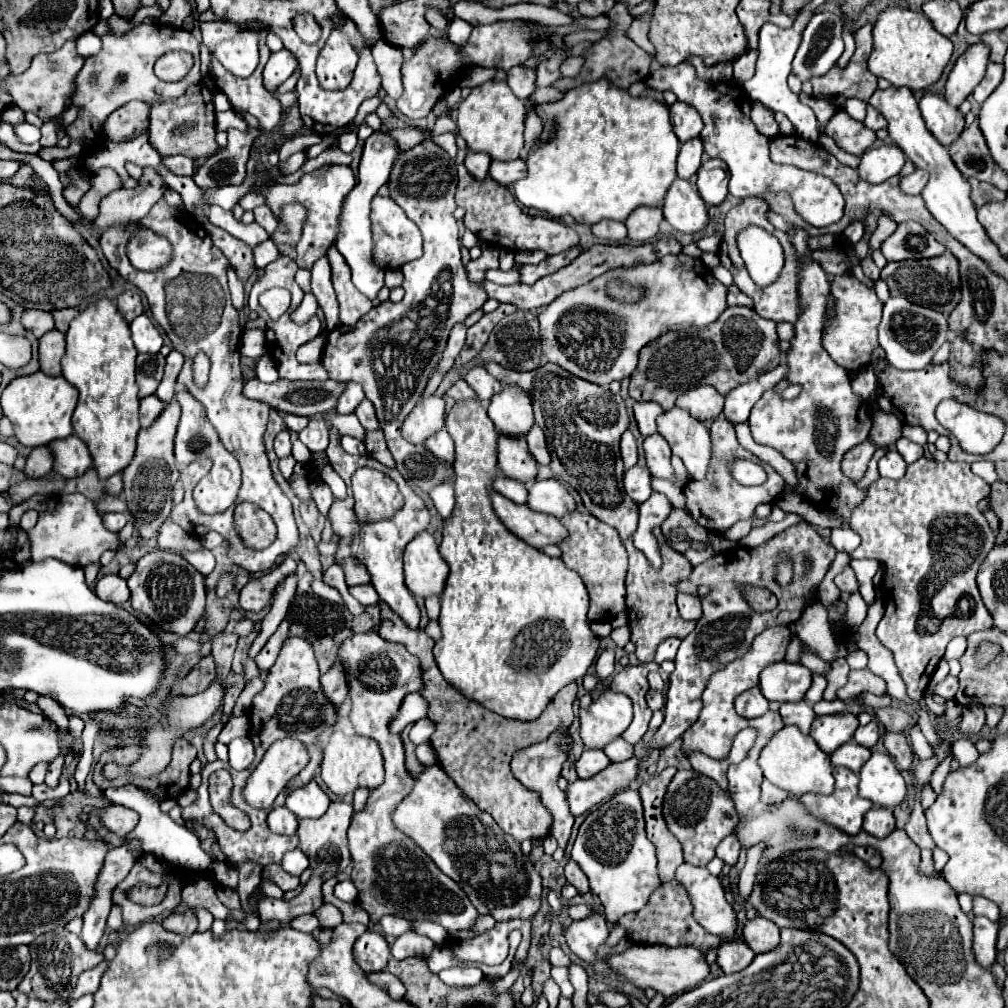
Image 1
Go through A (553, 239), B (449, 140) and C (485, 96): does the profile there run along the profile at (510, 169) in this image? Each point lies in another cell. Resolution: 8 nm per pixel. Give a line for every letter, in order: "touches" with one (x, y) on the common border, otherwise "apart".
A: touches (498, 182)
B: apart
C: touches (507, 160)

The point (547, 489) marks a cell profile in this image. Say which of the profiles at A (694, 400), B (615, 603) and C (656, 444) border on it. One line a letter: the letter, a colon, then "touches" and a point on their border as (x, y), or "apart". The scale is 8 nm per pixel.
A: apart
B: touches (567, 513)
C: apart

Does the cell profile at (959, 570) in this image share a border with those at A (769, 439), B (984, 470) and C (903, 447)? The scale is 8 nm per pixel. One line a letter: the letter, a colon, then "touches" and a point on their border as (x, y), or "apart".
A: touches (864, 500)
B: touches (979, 476)
C: touches (915, 461)

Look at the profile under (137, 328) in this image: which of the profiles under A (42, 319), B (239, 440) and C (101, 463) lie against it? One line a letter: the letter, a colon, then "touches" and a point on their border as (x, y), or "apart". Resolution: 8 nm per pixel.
A: apart
B: touches (156, 324)
C: touches (132, 340)

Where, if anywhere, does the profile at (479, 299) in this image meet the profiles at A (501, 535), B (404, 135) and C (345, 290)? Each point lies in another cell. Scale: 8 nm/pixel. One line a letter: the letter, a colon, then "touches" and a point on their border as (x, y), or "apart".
A: touches (453, 472)
B: touches (413, 147)
C: touches (358, 320)

